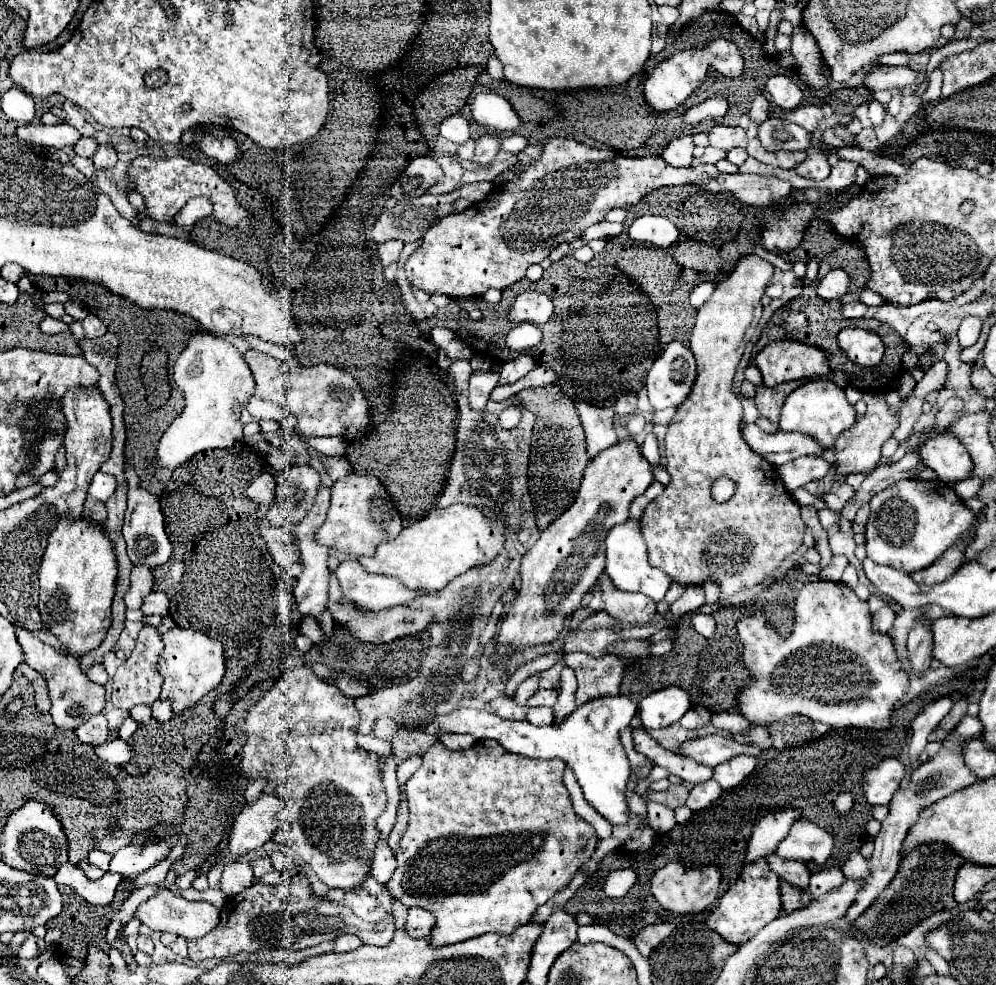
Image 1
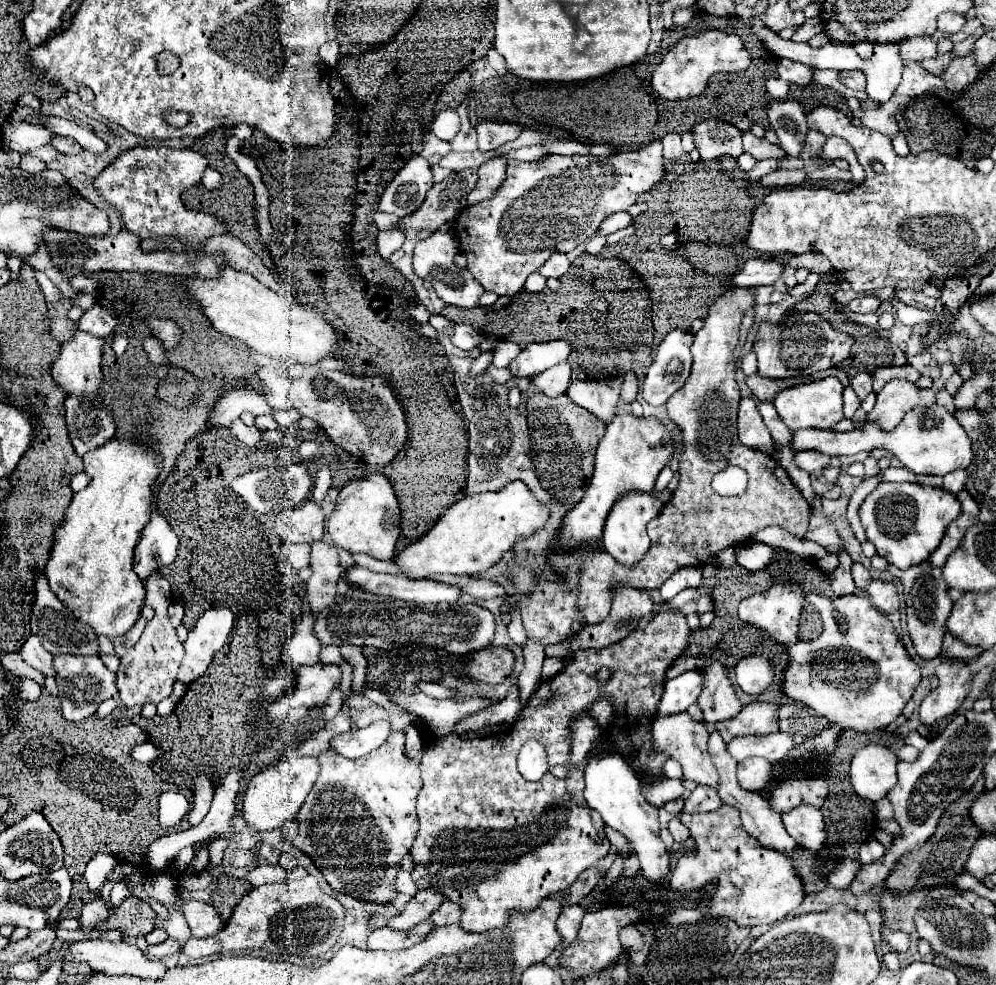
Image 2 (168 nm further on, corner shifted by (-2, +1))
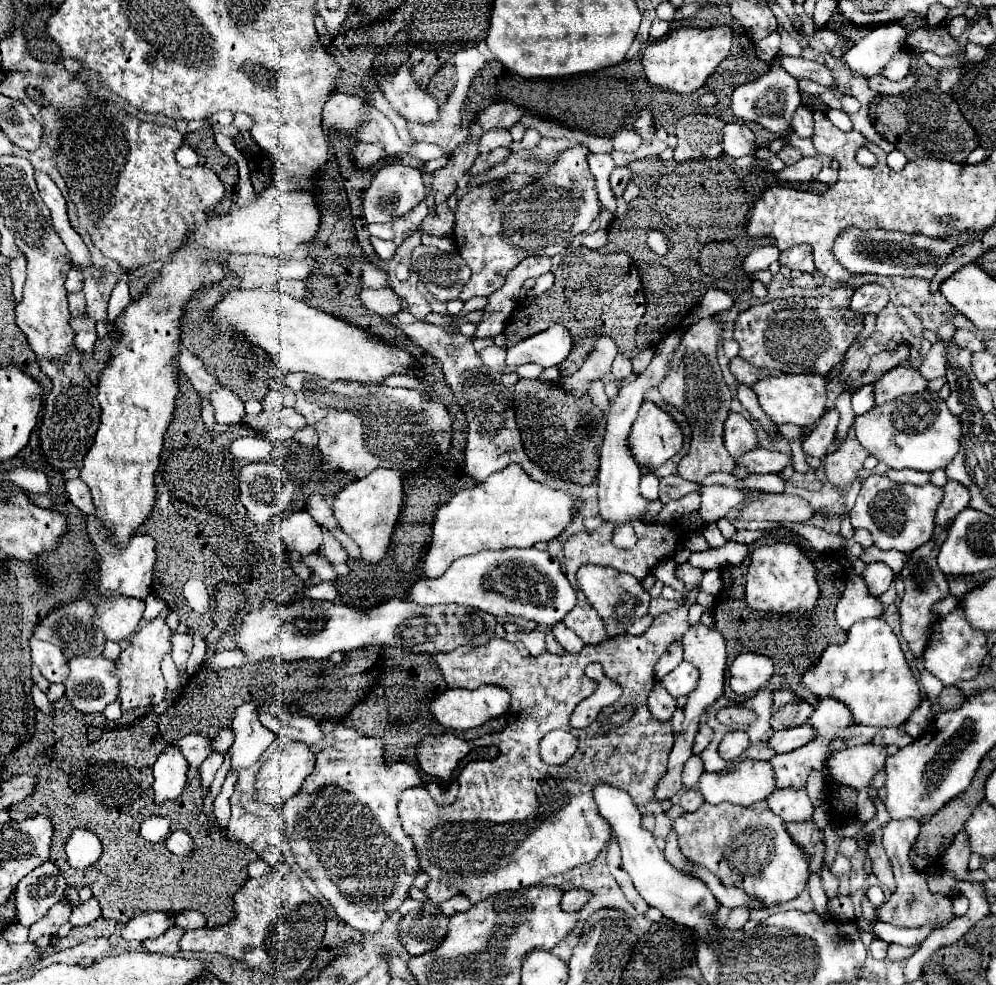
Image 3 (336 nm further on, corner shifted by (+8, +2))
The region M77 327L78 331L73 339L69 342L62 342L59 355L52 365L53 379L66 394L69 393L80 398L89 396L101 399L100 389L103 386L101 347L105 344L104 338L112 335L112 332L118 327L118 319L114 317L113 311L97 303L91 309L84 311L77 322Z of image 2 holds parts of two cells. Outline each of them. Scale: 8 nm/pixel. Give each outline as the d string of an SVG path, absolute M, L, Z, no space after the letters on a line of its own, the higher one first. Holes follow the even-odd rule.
M95 304L91 309L84 311L77 322L78 331L91 334L98 338L106 338L118 327L118 319L113 311L103 305Z
M77 331L69 342L62 342L61 350L52 365L53 379L59 387L71 395L85 398L89 396L101 399L100 389L103 386L103 373L101 372L102 349L104 338L91 336L91 334Z

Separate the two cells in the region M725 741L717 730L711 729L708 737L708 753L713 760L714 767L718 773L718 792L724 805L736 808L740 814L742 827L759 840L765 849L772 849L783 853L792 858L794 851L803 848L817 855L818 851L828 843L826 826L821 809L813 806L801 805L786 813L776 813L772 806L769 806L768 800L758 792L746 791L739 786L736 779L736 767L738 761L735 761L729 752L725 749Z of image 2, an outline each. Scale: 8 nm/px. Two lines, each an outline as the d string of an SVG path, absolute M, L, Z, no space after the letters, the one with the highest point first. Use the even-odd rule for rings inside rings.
M711 729L708 737L708 753L718 773L718 792L722 803L736 808L740 814L742 827L749 835L758 839L759 843L765 846L765 849L772 849L792 858L794 851L798 850L798 845L783 826L781 814L773 811L772 806L769 806L769 802L764 799L764 796L758 792L746 791L739 786L738 779L736 779L738 761L729 755L725 749L725 743L721 734L717 730Z
M801 805L792 811L782 813L781 819L787 833L797 843L798 848L817 855L824 844L828 843L821 809Z

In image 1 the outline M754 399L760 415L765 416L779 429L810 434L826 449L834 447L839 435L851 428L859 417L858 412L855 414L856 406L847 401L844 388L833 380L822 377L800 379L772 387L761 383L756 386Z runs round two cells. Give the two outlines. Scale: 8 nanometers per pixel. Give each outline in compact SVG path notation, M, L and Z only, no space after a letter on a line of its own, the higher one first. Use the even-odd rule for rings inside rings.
M822 377L805 380L805 383L795 388L781 405L778 428L787 432L802 432L810 434L823 445L831 449L843 431L855 424L859 414L855 414L856 406L847 401L844 388L833 380Z
M797 380L778 384L777 386L767 386L761 383L756 386L755 403L760 415L765 416L773 424L778 425L781 405L785 398L795 390L795 388L805 383L805 380Z

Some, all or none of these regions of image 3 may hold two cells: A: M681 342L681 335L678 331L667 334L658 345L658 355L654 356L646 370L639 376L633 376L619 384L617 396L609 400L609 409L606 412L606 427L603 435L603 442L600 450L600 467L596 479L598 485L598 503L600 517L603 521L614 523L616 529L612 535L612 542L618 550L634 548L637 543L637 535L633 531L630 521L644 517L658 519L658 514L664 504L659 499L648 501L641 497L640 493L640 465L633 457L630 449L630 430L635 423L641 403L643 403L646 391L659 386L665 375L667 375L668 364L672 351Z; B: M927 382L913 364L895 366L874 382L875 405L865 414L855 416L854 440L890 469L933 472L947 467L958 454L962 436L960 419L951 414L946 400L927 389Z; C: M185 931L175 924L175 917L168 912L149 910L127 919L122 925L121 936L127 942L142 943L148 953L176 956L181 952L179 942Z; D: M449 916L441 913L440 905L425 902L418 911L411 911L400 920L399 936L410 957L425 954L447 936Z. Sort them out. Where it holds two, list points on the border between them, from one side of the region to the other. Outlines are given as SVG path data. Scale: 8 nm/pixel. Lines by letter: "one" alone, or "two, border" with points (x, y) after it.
A: one
B: two, border (926, 389), (912, 394), (903, 393), (893, 400), (875, 405)
C: two, border (176, 925), (171, 925), (156, 937), (144, 939), (141, 942)
D: one

